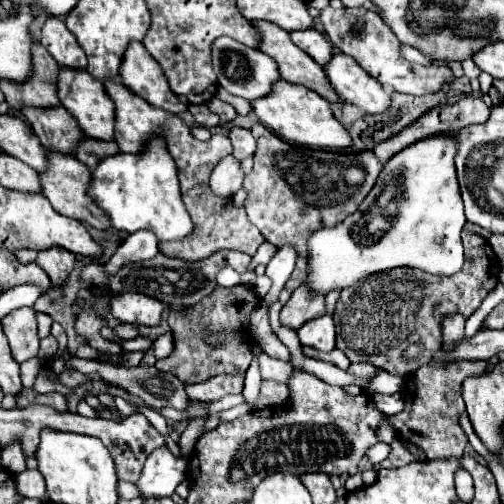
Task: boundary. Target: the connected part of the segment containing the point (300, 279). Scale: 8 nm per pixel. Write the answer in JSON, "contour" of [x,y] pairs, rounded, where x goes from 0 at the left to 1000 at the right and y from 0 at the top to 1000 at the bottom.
{"contour":[[[591,510],[587,514],[587,534],[579,538],[579,546],[575,546],[575,554],[571,554],[571,562],[567,562],[567,569],[571,573],[591,573],[599,562],[603,562],[603,554],[607,554],[607,514],[603,510]]]}

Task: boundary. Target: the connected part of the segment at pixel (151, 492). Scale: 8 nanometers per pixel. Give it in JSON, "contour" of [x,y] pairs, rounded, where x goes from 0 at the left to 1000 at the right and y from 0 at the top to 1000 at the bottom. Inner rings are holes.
{"contour":[[[329,883],[306,891],[286,923],[282,946],[274,950],[274,970],[282,990],[294,986],[337,986],[353,958],[373,946],[373,911],[345,903]]]}

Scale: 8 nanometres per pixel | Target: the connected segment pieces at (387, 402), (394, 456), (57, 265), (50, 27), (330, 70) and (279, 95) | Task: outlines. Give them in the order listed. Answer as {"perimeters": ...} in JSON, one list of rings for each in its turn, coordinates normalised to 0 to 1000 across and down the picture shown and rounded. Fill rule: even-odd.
{"perimeters":[[[[782,780],[782,784],[742,784],[738,792],[742,792],[746,808],[754,815],[762,815],[766,823],[786,823],[802,808],[802,792],[794,788],[794,780]]],[[[782,871],[782,879],[774,883],[774,903],[758,915],[758,919],[750,919],[750,923],[742,923],[742,935],[754,935],[754,931],[766,931],[766,927],[796,927],[806,923],[806,919],[817,917],[841,917],[849,915],[845,907],[823,905],[802,883],[798,883],[798,875],[794,871]]],[[[103,490],[95,498],[79,498],[75,510],[71,510],[71,522],[99,546],[103,554],[103,565],[107,569],[127,569],[143,534],[147,534],[147,522],[151,522],[151,510],[131,498],[131,494],[119,494],[119,490]]],[[[95,34],[79,85],[99,101],[123,137],[171,137],[171,105],[155,89],[151,73],[131,58],[115,34]]],[[[667,105],[643,141],[667,185],[687,196],[687,204],[706,208],[734,228],[774,216],[774,188],[698,113]]],[[[552,161],[544,169],[540,185],[524,196],[508,196],[500,204],[500,212],[504,212],[504,224],[512,228],[512,236],[563,280],[575,280],[587,288],[619,288],[619,292],[635,292],[635,296],[698,292],[698,272],[683,256],[683,248],[659,228],[655,204],[643,192],[635,192],[631,185],[623,185],[599,169]]]]}

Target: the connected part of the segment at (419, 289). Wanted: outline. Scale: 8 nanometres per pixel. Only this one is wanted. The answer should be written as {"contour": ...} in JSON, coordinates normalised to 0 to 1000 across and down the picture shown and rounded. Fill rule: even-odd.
{"contour":[[[929,458],[917,462],[917,482],[925,518],[905,546],[861,550],[817,530],[790,530],[730,546],[702,569],[683,573],[659,625],[667,641],[667,688],[698,720],[726,716],[778,744],[813,744],[833,724],[845,724],[869,688],[877,688],[877,625],[917,621],[933,629],[988,562],[984,506],[972,482]],[[817,681],[841,685],[833,716],[806,708],[806,692]]]}

